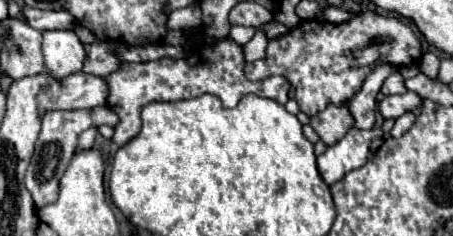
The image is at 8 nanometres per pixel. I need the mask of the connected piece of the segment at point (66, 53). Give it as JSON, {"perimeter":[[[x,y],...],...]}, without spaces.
{"perimeter":[[[47,30],[43,32],[45,66],[55,78],[65,78],[81,70],[85,48],[73,30]]]}

